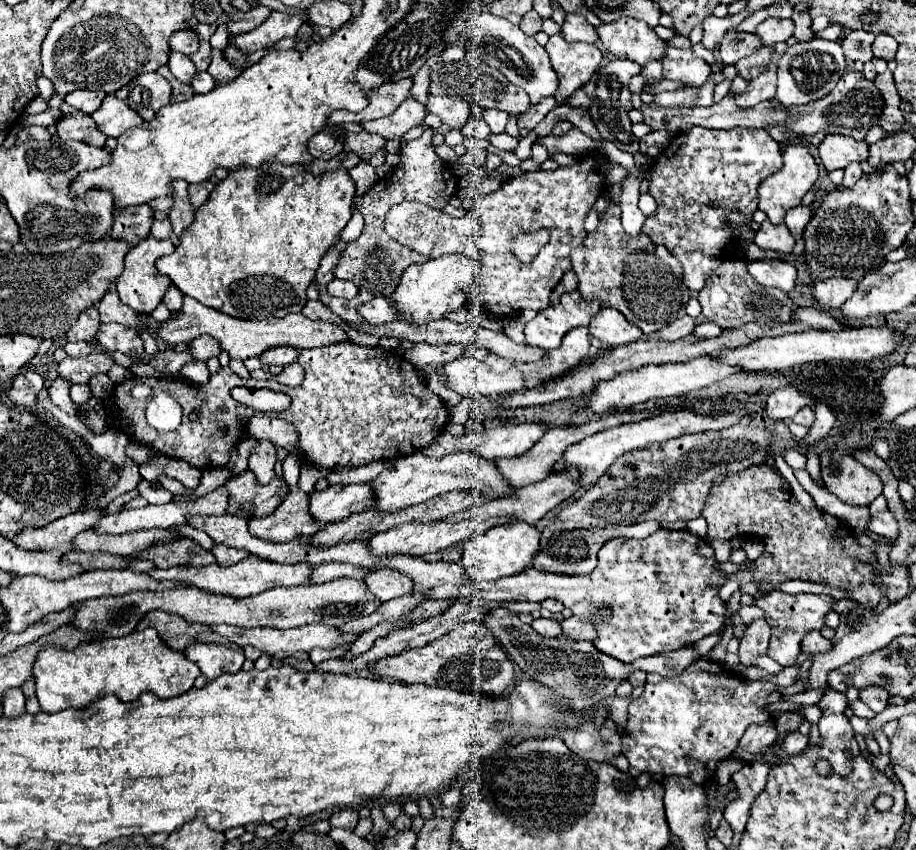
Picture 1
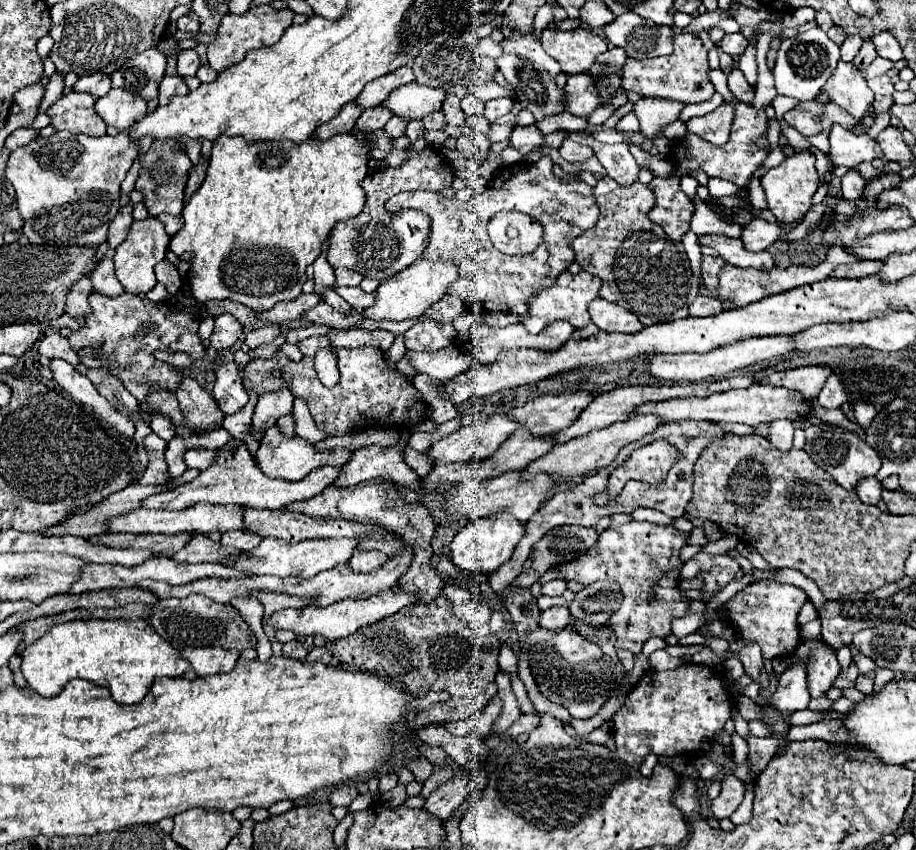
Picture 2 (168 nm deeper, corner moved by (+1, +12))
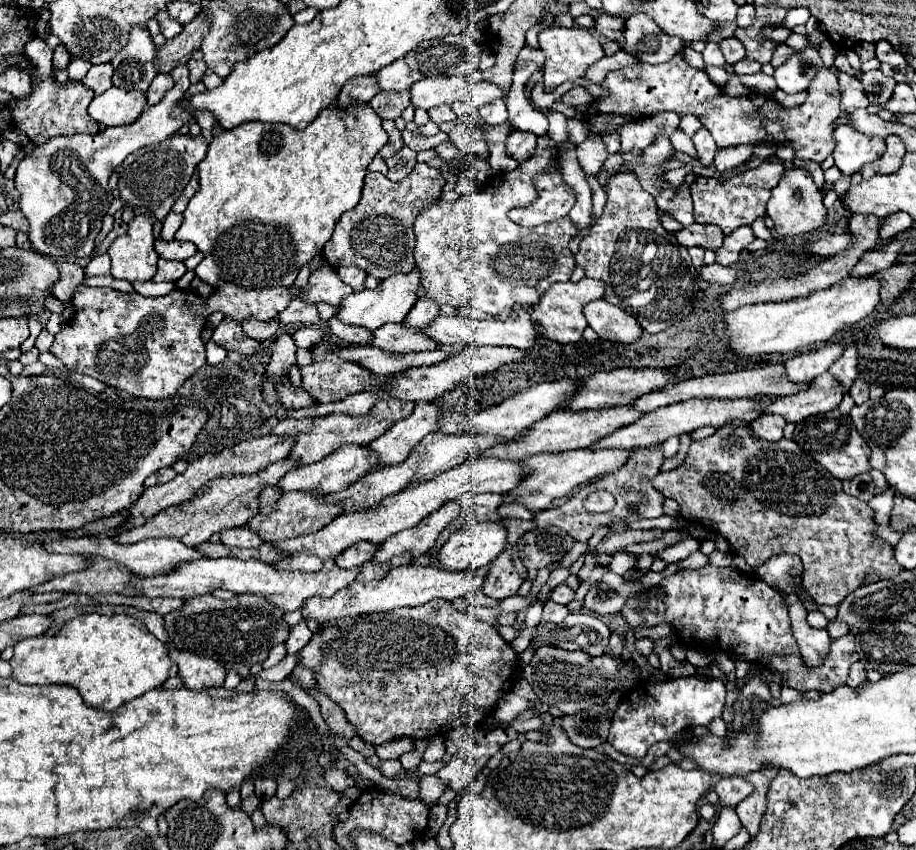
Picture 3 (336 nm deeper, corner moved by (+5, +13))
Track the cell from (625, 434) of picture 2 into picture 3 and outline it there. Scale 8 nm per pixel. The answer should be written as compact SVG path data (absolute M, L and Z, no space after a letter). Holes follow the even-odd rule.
M757 395L751 399L713 399L713 401L699 401L699 399L691 399L691 401L683 401L683 403L675 403L675 405L667 405L663 409L655 409L655 413L645 413L639 421L625 425L623 429L617 429L615 433L611 433L611 437L603 437L603 441L599 441L599 445L591 445L591 449L633 449L633 447L645 447L651 443L661 443L673 435L681 435L687 431L695 431L699 427L705 425L713 425L719 427L729 419L743 419L747 423L751 423L755 419L755 415L759 413L759 401L765 399L767 395Z

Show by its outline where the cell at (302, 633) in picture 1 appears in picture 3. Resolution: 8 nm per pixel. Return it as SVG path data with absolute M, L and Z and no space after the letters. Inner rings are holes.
M409 563L409 565L401 565L401 567L393 567L389 569L389 573L379 579L379 581L367 581L367 583L359 583L353 581L351 585L339 589L339 593L321 599L321 597L311 597L303 603L301 613L303 619L315 619L319 625L329 623L329 621L337 621L343 617L355 617L355 615L371 615L371 613L383 613L383 611L393 611L399 607L417 607L423 605L427 601L431 601L433 597L441 597L441 599L457 599L463 597L471 591L481 589L481 583L487 575L487 569L475 569L475 571L445 571L441 567L431 567L431 565L419 565L419 563Z

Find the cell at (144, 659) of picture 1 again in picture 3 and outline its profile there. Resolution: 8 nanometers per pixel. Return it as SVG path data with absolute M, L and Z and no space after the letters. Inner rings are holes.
M129 615L75 617L75 619L67 621L53 637L39 635L39 637L21 639L19 643L15 643L15 655L9 663L13 667L13 679L17 679L23 685L67 683L67 685L73 685L81 693L83 701L91 707L101 709L103 703L107 701L107 711L115 711L123 703L135 699L135 697L141 697L145 691L163 685L167 677L177 675L175 663L169 659L169 651L167 651L165 643L155 639L139 619L129 617Z

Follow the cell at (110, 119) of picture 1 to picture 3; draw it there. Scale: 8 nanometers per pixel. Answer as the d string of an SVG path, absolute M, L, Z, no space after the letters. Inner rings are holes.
M111 87L105 93L95 95L89 105L89 115L107 127L119 127L135 121L145 109L145 105L147 101L141 91L125 91L119 87Z

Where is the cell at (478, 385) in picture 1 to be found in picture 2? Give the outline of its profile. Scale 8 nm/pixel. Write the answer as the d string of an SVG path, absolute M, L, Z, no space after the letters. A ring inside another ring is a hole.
M449 346L447 350L437 350L437 352L407 350L405 356L417 372L427 374L441 382L445 382L447 378L455 378L455 374L459 374L461 370L467 370L473 364L473 356L457 350L455 346Z

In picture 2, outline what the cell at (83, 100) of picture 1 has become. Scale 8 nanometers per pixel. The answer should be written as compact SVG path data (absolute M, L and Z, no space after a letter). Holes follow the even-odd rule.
M89 74L89 76L81 76L75 84L77 92L89 92L95 98L105 96L111 90L111 78L107 74Z

